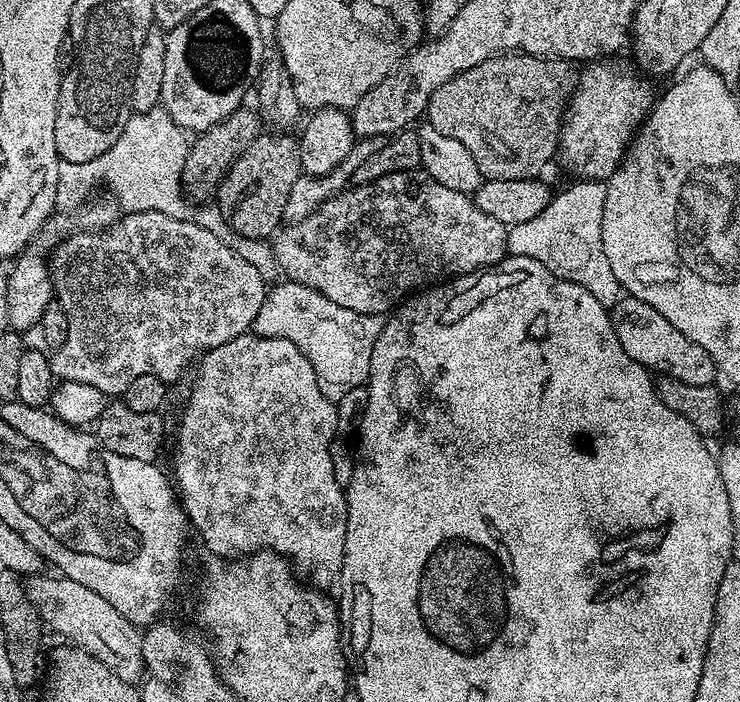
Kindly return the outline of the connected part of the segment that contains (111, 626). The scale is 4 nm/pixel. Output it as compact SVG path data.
M32 574L24 580L24 589L34 606L38 610L41 621L49 629L52 628L60 636L65 636L69 645L88 652L102 666L114 670L118 678L127 684L136 684L144 674L144 659L142 658L143 631L134 622L130 622L102 594L94 594L82 582L74 582L66 575L44 576Z

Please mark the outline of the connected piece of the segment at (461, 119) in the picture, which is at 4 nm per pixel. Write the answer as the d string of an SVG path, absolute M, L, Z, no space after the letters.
M519 50L491 56L486 58L486 62L478 62L478 66L470 66L470 70L462 70L454 78L450 78L450 82L442 82L442 86L438 86L438 90L434 90L434 94L430 94L426 113L427 123L432 124L434 130L446 134L446 138L454 138L457 142L462 142L462 146L466 146L466 150L470 150L481 177L490 180L530 180L539 177L540 171L551 162L552 156L554 160L560 146L560 129L564 126L570 90L575 88L578 79L577 73L575 71L572 73L572 68L573 65L567 60L547 56L531 56L528 52Z

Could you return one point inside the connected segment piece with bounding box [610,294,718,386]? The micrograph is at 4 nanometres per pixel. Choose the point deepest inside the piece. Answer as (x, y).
(648, 338)

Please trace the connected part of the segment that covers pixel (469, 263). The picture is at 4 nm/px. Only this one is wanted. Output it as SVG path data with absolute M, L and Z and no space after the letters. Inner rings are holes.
M415 168L405 172L386 174L372 183L344 188L343 191L318 205L308 217L281 227L275 233L271 245L279 264L279 271L287 279L293 280L295 284L310 286L310 290L318 290L318 294L330 298L330 302L338 302L338 306L346 306L346 310L354 310L358 314L378 316L391 313L413 290L423 289L441 278L469 276L471 272L478 272L499 265L509 255L508 229L509 225L498 222L498 218L492 218L490 214L486 214L486 210L478 210L475 199L469 193L450 190L450 186L442 186L442 182L436 182L434 178L430 178L428 172Z

